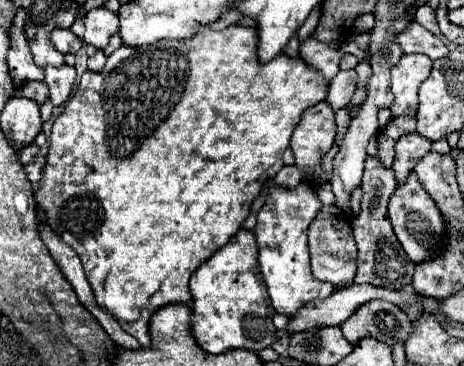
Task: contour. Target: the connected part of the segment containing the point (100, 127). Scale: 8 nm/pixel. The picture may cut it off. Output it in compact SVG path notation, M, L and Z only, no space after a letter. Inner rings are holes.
M200 25L190 39L162 41L152 47L122 45L108 57L104 71L100 73L86 71L82 75L74 97L64 105L64 111L56 117L52 125L50 147L46 153L46 163L42 167L40 189L34 191L34 199L46 213L46 223L80 257L98 307L100 309L106 307L106 311L120 323L120 327L138 339L142 347L150 347L148 325L152 313L156 313L160 307L170 303L192 301L188 289L190 275L202 261L206 261L214 251L226 245L226 241L230 241L230 237L242 227L244 219L250 213L250 205L254 197L260 193L264 181L268 177L274 177L282 169L284 165L282 153L288 147L290 135L296 123L300 121L302 111L326 99L328 83L322 79L320 73L310 69L300 57L290 59L284 53L280 53L278 57L274 57L274 61L270 61L270 65L258 65L256 43L258 37L252 27L232 25L226 27L224 31L212 31L208 25Z

